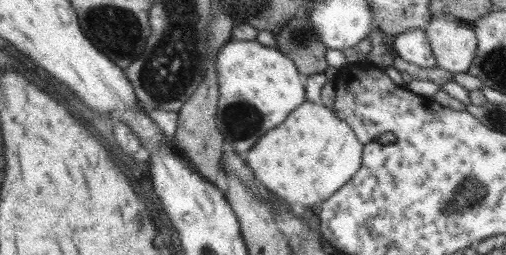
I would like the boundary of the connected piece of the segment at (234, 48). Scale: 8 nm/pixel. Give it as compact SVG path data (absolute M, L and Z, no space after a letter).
M233 40L218 54L216 127L224 136L225 147L244 155L265 132L279 126L306 102L304 78L279 50L255 40Z

